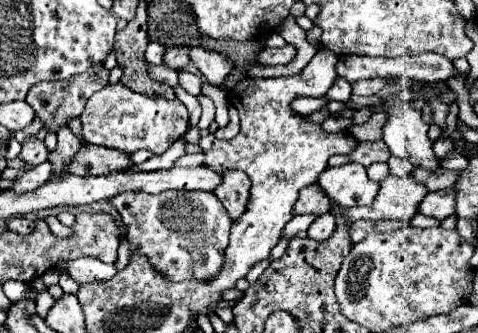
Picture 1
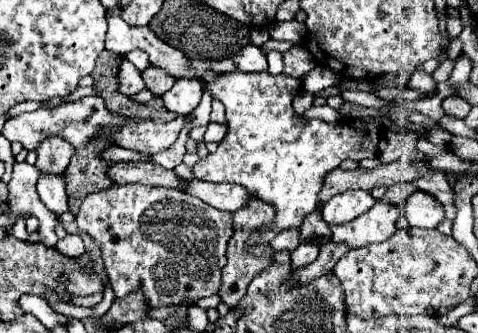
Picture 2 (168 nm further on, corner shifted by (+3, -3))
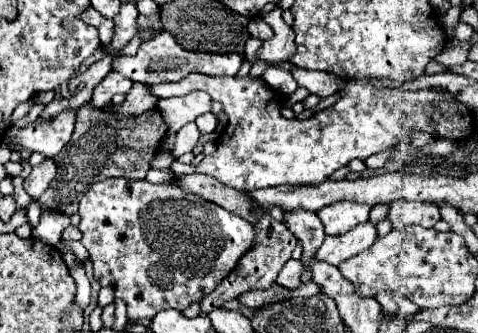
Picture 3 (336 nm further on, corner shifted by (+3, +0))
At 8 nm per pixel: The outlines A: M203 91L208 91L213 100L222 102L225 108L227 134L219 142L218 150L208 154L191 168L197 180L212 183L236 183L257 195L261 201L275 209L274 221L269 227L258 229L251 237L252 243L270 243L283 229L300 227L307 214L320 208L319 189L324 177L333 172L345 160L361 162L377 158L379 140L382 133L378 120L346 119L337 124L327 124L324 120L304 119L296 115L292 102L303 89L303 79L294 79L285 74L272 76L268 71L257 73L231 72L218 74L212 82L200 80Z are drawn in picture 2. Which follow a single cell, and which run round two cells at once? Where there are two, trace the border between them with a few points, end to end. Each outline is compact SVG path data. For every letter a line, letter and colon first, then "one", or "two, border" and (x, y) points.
A: one

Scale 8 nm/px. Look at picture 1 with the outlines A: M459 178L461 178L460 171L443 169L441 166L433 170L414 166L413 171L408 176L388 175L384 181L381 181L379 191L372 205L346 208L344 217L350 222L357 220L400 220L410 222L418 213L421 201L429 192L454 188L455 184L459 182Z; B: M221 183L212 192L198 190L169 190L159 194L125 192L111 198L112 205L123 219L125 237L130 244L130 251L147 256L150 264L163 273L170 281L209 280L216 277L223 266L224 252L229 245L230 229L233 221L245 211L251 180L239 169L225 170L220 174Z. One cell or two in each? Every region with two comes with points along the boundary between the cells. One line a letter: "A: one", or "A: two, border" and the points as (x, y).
A: two, border (409, 175), (422, 182), (429, 191)
B: two, border (212, 191), (224, 206), (233, 220)

